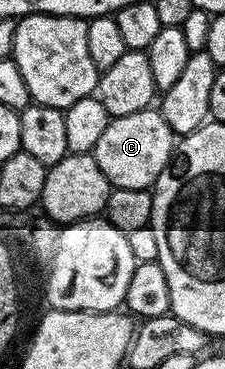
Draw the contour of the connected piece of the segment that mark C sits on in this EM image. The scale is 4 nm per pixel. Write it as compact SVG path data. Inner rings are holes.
M150 108L143 112L131 112L131 116L110 118L103 136L99 136L99 144L95 144L91 153L110 187L148 190L157 181L159 172L163 172L174 149L172 128L167 120L163 120L160 109Z

